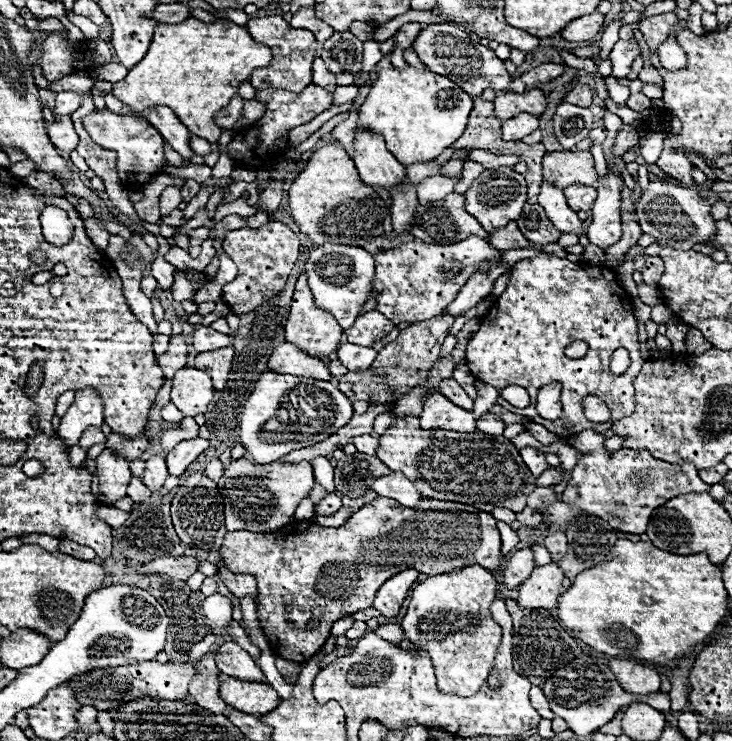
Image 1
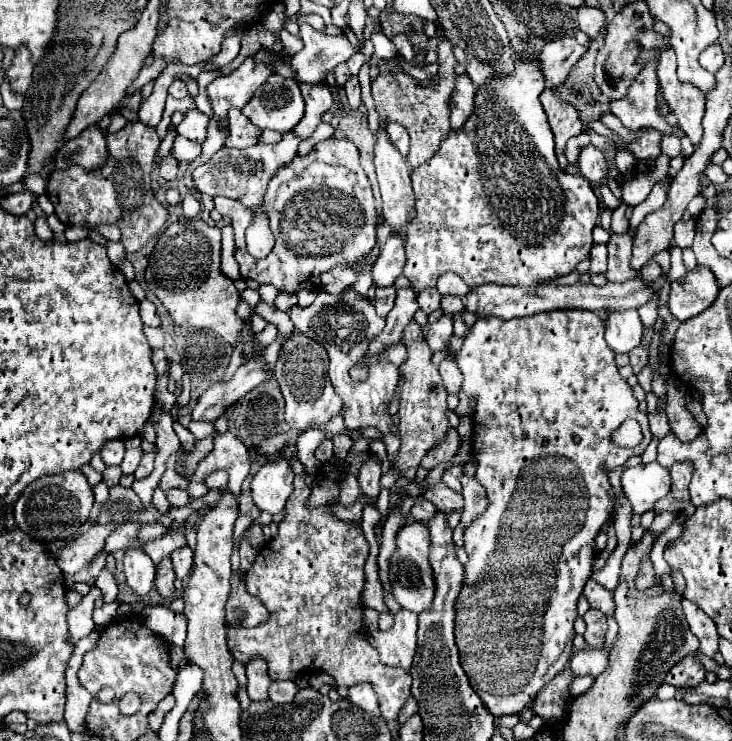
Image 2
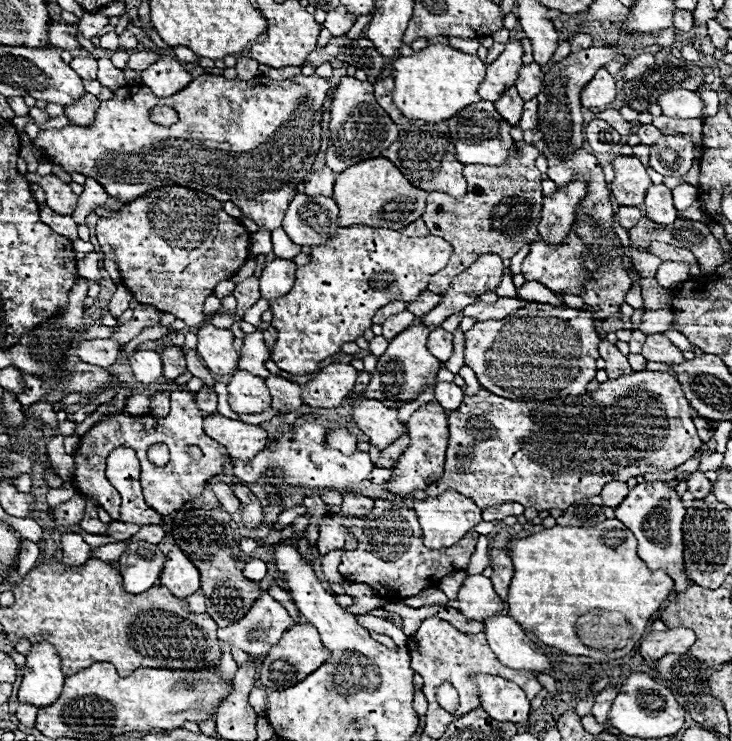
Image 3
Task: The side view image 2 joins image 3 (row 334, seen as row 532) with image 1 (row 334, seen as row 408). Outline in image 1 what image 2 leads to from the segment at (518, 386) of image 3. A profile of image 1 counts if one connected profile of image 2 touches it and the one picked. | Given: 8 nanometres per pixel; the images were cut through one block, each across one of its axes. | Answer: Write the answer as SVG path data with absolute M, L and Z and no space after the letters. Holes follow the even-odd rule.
M546 254L520 260L514 266L504 294L482 318L480 330L466 346L466 364L478 380L494 386L498 392L516 384L530 394L530 406L526 408L516 408L502 396L498 398L498 404L542 424L560 440L568 440L582 430L606 432L616 420L632 416L636 406L634 378L640 372L644 358L640 356L640 340L630 296L612 276L616 274L604 266L592 266L588 262L576 264ZM574 340L584 340L590 346L580 360L570 360L564 354L564 348ZM616 348L628 348L632 360L628 370L620 376L612 376L610 372L610 360ZM552 382L562 384L564 410L558 420L546 420L536 412L538 390ZM590 394L608 404L612 412L610 422L596 424L584 416L582 400Z

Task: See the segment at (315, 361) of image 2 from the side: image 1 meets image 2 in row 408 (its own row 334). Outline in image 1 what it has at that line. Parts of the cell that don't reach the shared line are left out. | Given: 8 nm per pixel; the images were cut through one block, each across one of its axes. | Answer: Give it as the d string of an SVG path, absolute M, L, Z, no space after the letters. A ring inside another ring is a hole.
M302 272L298 276L298 282L296 282L292 308L290 308L290 316L286 322L286 342L292 342L292 344L300 346L304 352L326 360L326 358L332 358L336 354L336 348L340 346L340 336L342 336L342 328L338 326L334 316L324 312L320 306L314 304L312 290L308 288L308 276Z

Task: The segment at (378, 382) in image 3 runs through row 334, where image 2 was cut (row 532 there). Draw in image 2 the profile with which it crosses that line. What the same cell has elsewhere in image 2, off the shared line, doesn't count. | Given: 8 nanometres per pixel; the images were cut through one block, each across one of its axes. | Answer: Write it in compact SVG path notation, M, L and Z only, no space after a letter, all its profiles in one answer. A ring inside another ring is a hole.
M410 522L402 526L396 534L396 550L392 554L390 568L388 568L388 578L390 578L396 602L402 608L412 610L416 614L426 610L434 598L434 574L428 562L428 550L430 550L428 536L430 536L428 526L424 526L422 522Z

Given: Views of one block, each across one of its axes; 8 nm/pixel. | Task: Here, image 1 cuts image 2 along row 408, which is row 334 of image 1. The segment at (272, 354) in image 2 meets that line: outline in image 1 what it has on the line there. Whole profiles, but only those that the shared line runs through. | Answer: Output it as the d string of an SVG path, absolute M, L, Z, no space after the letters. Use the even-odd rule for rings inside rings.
M200 326L200 328L194 332L192 346L196 348L196 352L208 352L208 350L226 348L226 346L230 346L230 336L228 336L228 334L220 334L220 332L212 330L212 328Z

